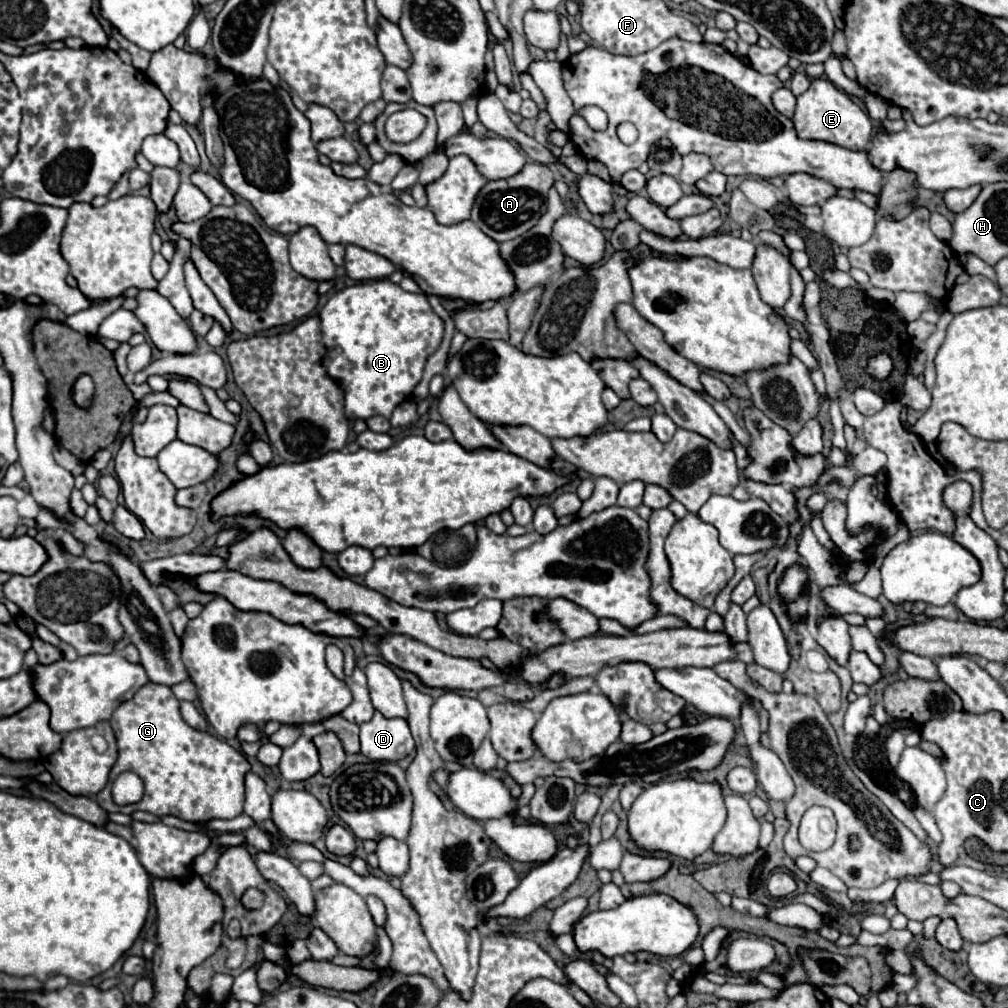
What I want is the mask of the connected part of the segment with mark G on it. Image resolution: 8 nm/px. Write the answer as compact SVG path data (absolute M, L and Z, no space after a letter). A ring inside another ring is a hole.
M147 683L133 699L115 709L109 723L119 745L119 759L111 769L107 787L97 795L97 803L107 813L133 813L141 809L157 817L175 815L193 823L207 819L233 819L243 813L243 779L247 771L251 771L249 761L223 739L187 725L179 713L179 701L167 685ZM123 771L135 771L143 777L145 795L139 803L121 807L111 797L111 785Z

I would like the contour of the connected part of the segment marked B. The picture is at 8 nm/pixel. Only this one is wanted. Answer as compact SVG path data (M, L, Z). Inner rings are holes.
M389 279L357 283L337 291L325 307L319 311L321 333L323 333L323 365L327 375L343 389L345 415L347 419L369 419L373 415L391 417L393 409L411 397L411 391L421 381L427 357L439 347L443 339L443 321L431 309L425 295L403 291Z

